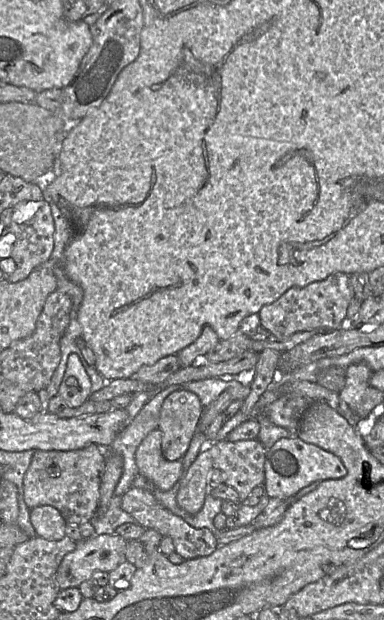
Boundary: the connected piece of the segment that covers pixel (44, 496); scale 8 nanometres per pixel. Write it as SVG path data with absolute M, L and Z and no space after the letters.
M96 444L71 451L36 450L23 481L26 505L30 509L42 505L53 506L60 511L66 524L80 525L90 521L96 514L99 504L101 477L105 467L106 455L107 450Z

